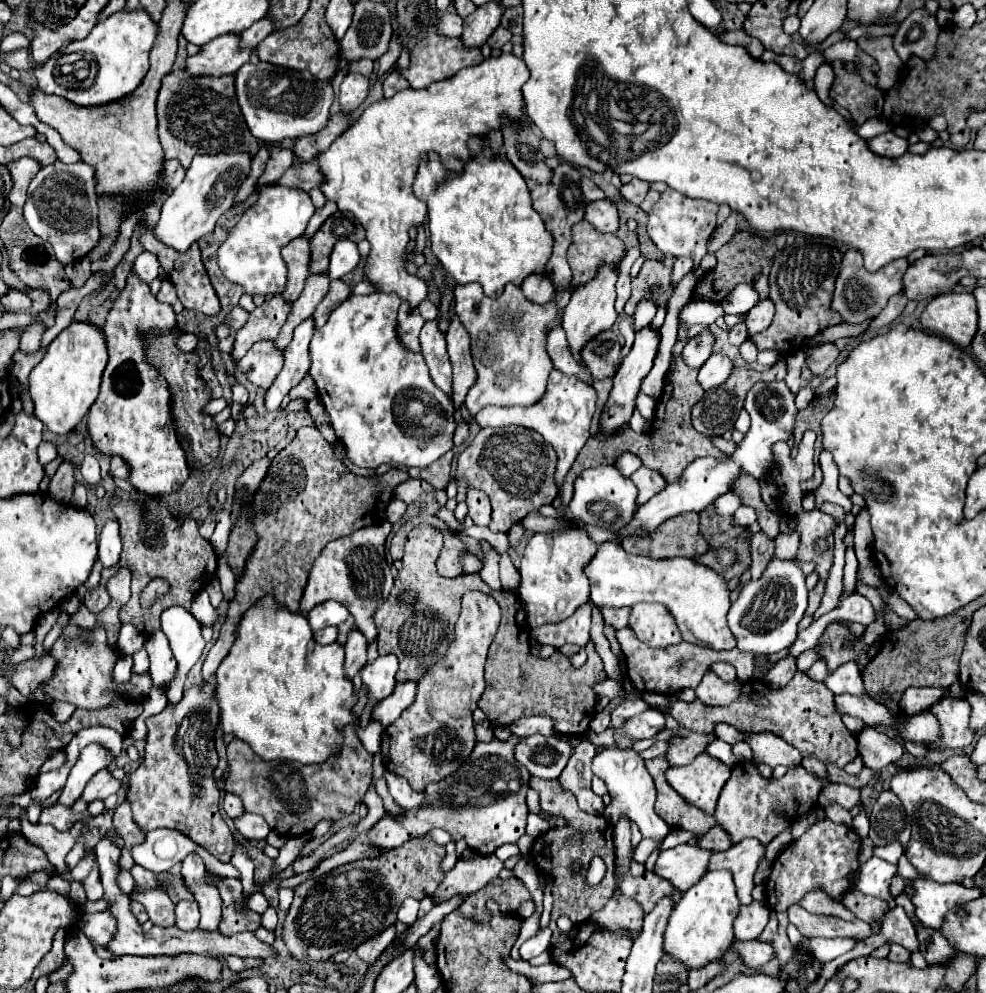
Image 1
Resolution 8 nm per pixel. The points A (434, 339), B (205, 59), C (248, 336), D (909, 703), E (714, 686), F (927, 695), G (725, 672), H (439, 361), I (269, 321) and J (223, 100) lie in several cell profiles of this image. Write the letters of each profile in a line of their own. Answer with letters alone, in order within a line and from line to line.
A H
B
C I
D F
E
G
J

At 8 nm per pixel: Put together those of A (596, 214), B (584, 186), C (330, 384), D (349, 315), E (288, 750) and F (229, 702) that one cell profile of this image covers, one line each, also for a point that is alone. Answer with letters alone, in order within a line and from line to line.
A
B
C D
E F

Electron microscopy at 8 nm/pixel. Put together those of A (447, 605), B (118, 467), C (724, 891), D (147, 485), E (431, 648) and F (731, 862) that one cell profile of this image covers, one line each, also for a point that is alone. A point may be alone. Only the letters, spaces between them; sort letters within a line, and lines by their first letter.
A E
B
C
D
F

